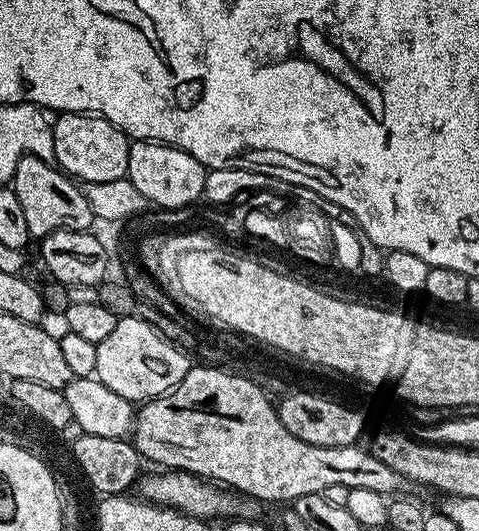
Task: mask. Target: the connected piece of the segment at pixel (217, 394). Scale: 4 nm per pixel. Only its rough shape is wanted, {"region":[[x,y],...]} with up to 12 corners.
{"region":[[191,366],[137,408],[143,460],[266,503],[398,497],[370,449],[292,437],[263,388]]}

